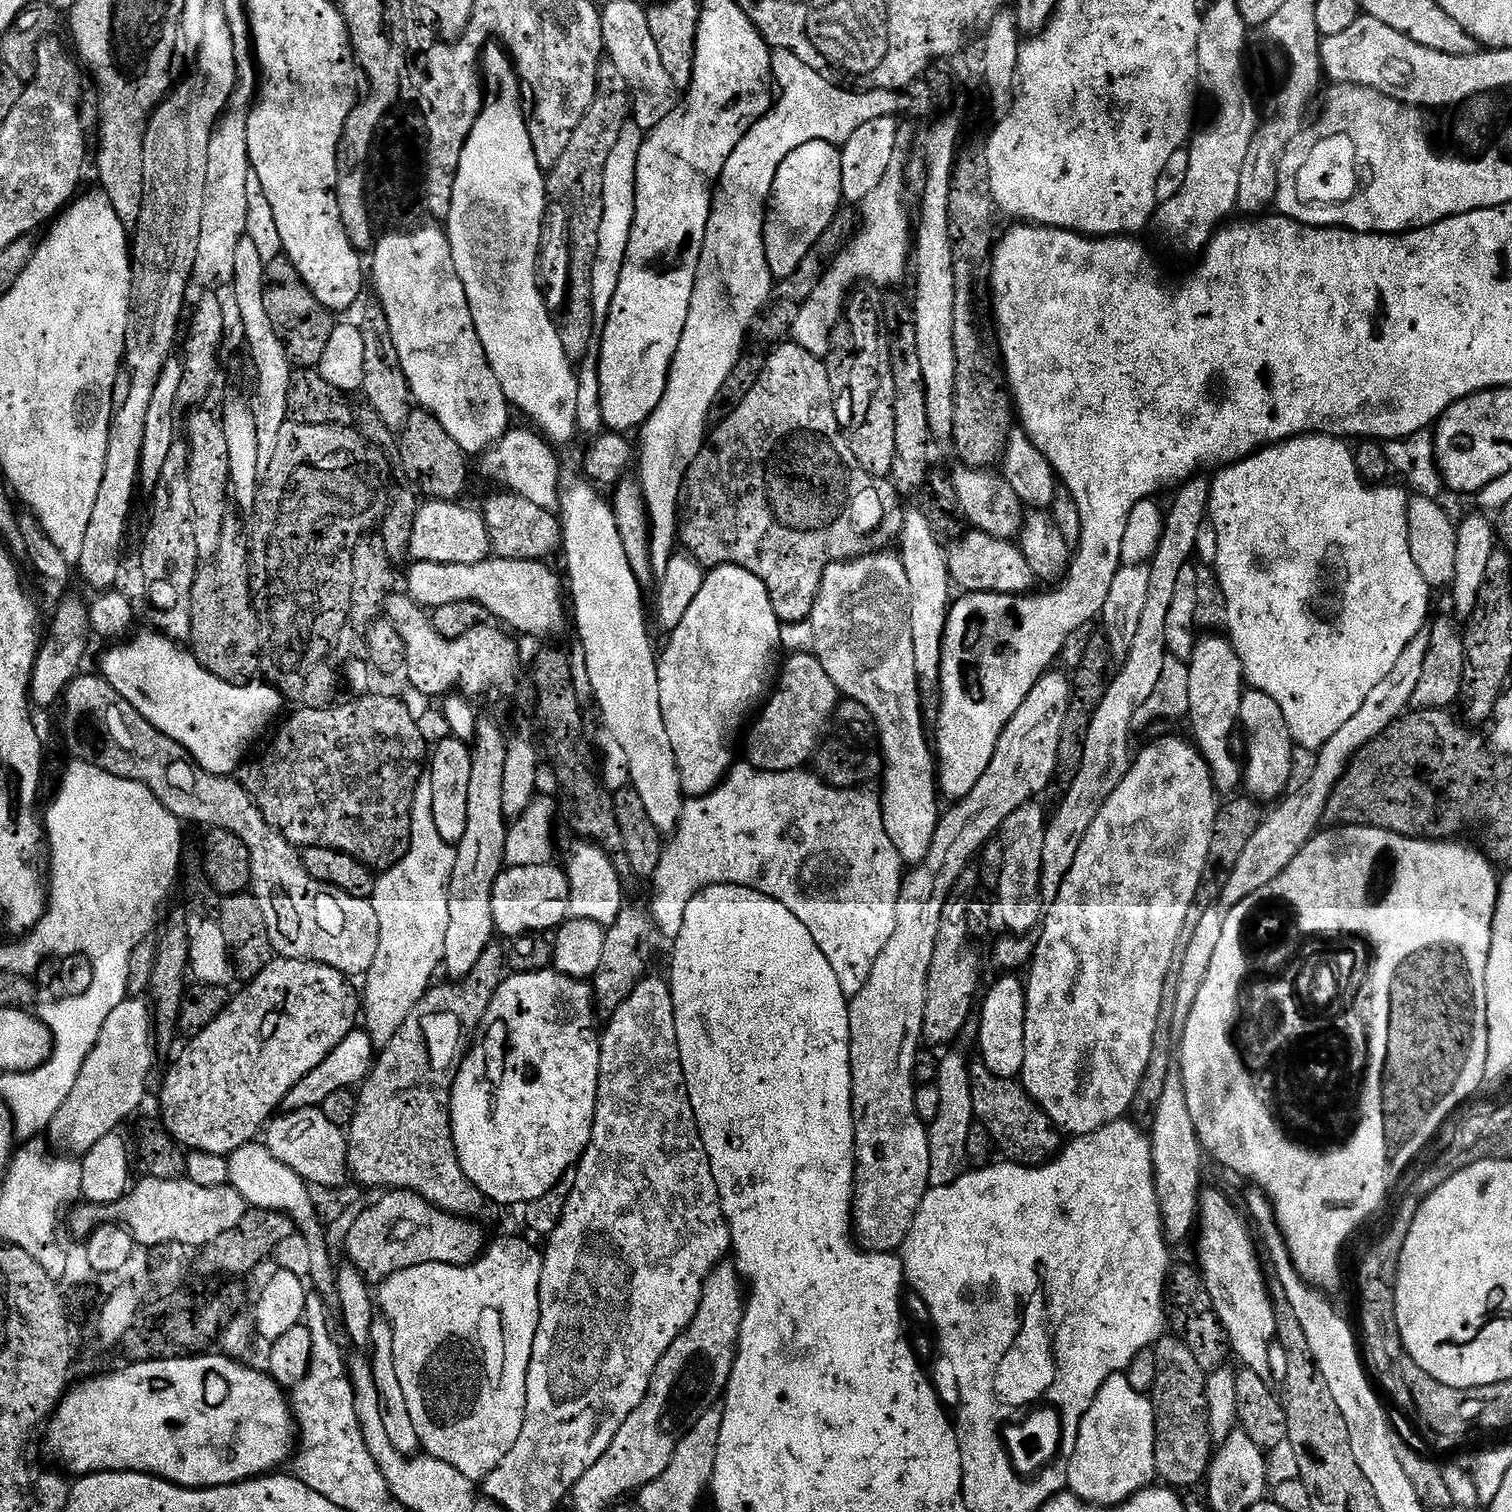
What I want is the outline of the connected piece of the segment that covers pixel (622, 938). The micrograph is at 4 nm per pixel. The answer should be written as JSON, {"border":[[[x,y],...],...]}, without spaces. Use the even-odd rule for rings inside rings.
{"border":[[[625,903],[614,923],[607,925],[602,962],[590,979],[594,1004],[601,1013],[611,1014],[634,994],[637,984],[649,975],[648,959],[652,956],[652,936],[654,925],[647,915],[644,916],[632,905]]]}

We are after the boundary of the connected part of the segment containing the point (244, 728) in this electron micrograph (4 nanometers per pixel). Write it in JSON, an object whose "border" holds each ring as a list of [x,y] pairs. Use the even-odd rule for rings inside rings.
{"border":[[[155,630],[147,631],[137,631],[131,637],[132,644],[120,642],[109,647],[112,649],[100,660],[99,675],[123,700],[130,702],[130,706],[134,706],[134,710],[138,710],[138,714],[142,714],[142,718],[146,718],[146,722],[154,726],[154,730],[166,734],[166,738],[182,746],[192,763],[215,776],[231,777],[235,773],[232,771],[239,766],[240,759],[251,750],[252,743],[271,726],[280,707],[286,704],[285,697],[267,682],[228,684],[222,678],[207,672],[191,651],[185,650],[170,637]]]}

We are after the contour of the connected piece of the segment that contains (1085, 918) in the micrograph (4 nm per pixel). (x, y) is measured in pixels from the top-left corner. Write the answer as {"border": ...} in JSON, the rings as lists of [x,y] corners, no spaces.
{"border":[[[1168,736],[1135,753],[1126,778],[1118,782],[1118,790],[1114,790],[1114,794],[1106,798],[1102,810],[1098,810],[1098,818],[1090,822],[1090,830],[1086,830],[1086,838],[1082,838],[1082,847],[1074,857],[1074,866],[1070,866],[1070,874],[1066,874],[1066,882],[1062,882],[1062,890],[1058,890],[1056,901],[1047,905],[1042,916],[1042,931],[1034,940],[1032,958],[1026,968],[1024,1061],[1018,1080],[1029,1098],[1048,1117],[1053,1128],[1068,1138],[1094,1134],[1094,1130],[1102,1126],[1125,1119],[1132,1112],[1132,1103],[1138,1094],[1142,1074],[1146,1074],[1146,1066],[1150,1066],[1150,1050],[1154,1050],[1158,1010],[1162,1010],[1162,998],[1170,984],[1170,973],[1178,960],[1174,946],[1178,943],[1178,934],[1182,934],[1182,926],[1186,926],[1186,914],[1190,914],[1190,906],[1196,902],[1198,886],[1206,871],[1206,858],[1210,854],[1210,838],[1218,811],[1218,793],[1212,787],[1212,771],[1199,751],[1185,740],[1175,740]]]}

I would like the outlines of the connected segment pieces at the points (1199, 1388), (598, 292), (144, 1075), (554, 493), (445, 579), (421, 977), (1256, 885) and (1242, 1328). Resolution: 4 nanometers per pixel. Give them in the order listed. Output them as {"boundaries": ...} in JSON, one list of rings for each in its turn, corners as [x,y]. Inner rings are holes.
{"boundaries":[[[[1174,1335],[1161,1336],[1154,1345],[1154,1351],[1158,1378],[1152,1387],[1150,1399],[1156,1419],[1154,1466],[1157,1477],[1173,1490],[1203,1485],[1214,1455],[1210,1414],[1206,1406],[1207,1375],[1202,1366],[1198,1366],[1194,1354],[1190,1354],[1190,1346]]],[[[619,140],[612,145],[606,158],[606,170],[602,178],[602,226],[598,226],[598,250],[592,270],[592,310],[597,317],[607,317],[614,290],[618,290],[618,278],[622,278],[622,262],[626,262],[626,246],[630,246],[630,234],[636,217],[636,163],[641,141]]],[[[126,999],[122,1006],[112,1011],[102,1026],[102,1034],[98,1034],[98,1042],[94,1042],[94,1050],[90,1050],[90,1058],[86,1058],[86,1062],[82,1062],[82,1070],[78,1070],[78,1082],[74,1082],[74,1090],[70,1090],[69,1097],[51,1120],[46,1136],[53,1149],[69,1152],[76,1158],[83,1157],[95,1143],[113,1135],[123,1120],[141,1106],[148,1092],[148,1075],[152,1072],[152,1040],[154,1012],[147,999]]],[[[531,427],[515,428],[505,432],[504,437],[497,444],[493,444],[479,457],[480,472],[486,479],[501,484],[504,487],[501,489],[507,490],[511,495],[526,498],[534,502],[534,506],[555,509],[560,495],[562,471],[560,472],[555,454],[551,452],[553,449],[539,431]]],[[[489,558],[473,564],[439,564],[422,560],[411,566],[406,592],[425,610],[450,606],[454,602],[474,602],[482,606],[489,617],[501,620],[496,622],[509,624],[504,626],[513,633],[525,632],[528,636],[556,636],[567,624],[569,627],[570,616],[566,611],[561,577],[559,580],[547,568],[547,563]]],[[[421,779],[412,803],[410,850],[394,867],[376,876],[374,894],[370,898],[374,914],[378,914],[378,954],[374,954],[374,966],[370,966],[362,980],[362,1024],[373,1045],[388,1044],[390,1038],[398,1034],[398,1026],[406,1022],[414,1006],[418,1006],[420,999],[433,987],[432,975],[441,971],[446,954],[446,926],[450,926],[448,887],[454,874],[455,861],[455,847],[445,842],[442,834],[438,834],[438,826],[434,826],[434,790],[431,779]]],[[[1425,630],[1412,639],[1410,646],[1402,650],[1394,670],[1390,670],[1390,674],[1386,674],[1386,678],[1382,678],[1382,682],[1378,682],[1374,690],[1370,690],[1366,702],[1362,702],[1362,710],[1358,710],[1358,714],[1354,714],[1354,718],[1350,718],[1350,722],[1340,727],[1334,738],[1330,738],[1330,742],[1326,742],[1315,753],[1316,765],[1313,766],[1308,781],[1293,796],[1285,795],[1276,805],[1281,804],[1269,816],[1267,813],[1261,819],[1258,830],[1254,830],[1254,838],[1246,842],[1246,851],[1242,858],[1238,858],[1238,866],[1234,866],[1234,874],[1230,874],[1230,882],[1226,882],[1226,890],[1222,890],[1220,904],[1225,909],[1238,906],[1242,898],[1250,898],[1250,894],[1262,890],[1262,886],[1267,886],[1269,882],[1274,882],[1274,878],[1285,872],[1290,862],[1294,862],[1294,858],[1298,858],[1301,850],[1311,842],[1324,820],[1328,799],[1331,798],[1336,783],[1344,777],[1348,765],[1370,741],[1377,740],[1413,707],[1414,690],[1418,690],[1418,682],[1422,682],[1422,666],[1426,666],[1431,638],[1431,631]]],[[[1205,1187],[1203,1191],[1200,1193],[1200,1211],[1198,1215],[1198,1235],[1195,1237],[1196,1240],[1196,1256],[1200,1259],[1200,1264],[1198,1263],[1198,1271],[1201,1276],[1204,1277],[1204,1285],[1206,1286],[1206,1290],[1210,1294],[1210,1298],[1212,1299],[1212,1305],[1214,1306],[1214,1310],[1218,1314],[1218,1318],[1220,1319],[1220,1324],[1224,1327],[1224,1334],[1228,1338],[1228,1343],[1230,1345],[1231,1351],[1234,1353],[1234,1356],[1237,1356],[1238,1359],[1244,1363],[1243,1367],[1247,1369],[1247,1371],[1253,1372],[1254,1374],[1258,1374],[1259,1376],[1263,1376],[1265,1378],[1271,1377],[1272,1372],[1272,1348],[1274,1352],[1274,1341],[1276,1340],[1276,1306],[1273,1300],[1273,1297],[1270,1295],[1268,1297],[1268,1284],[1264,1281],[1264,1272],[1260,1269],[1260,1260],[1256,1257],[1256,1248],[1258,1252],[1257,1243],[1251,1240],[1248,1232],[1250,1233],[1249,1225],[1246,1223],[1245,1217],[1241,1214],[1241,1211],[1235,1208],[1234,1205],[1228,1201],[1228,1196],[1224,1192],[1219,1192],[1216,1188],[1208,1188]]]]}

